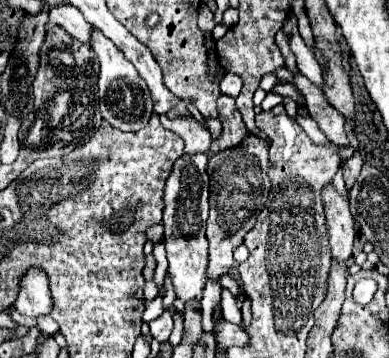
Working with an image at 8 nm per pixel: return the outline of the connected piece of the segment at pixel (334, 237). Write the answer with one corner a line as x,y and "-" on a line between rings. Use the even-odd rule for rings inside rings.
327,183
321,191
323,209
327,217
327,231
331,243
331,255
339,261
349,261
353,255
353,241
355,241
355,221
349,213
349,201
341,197
333,183

